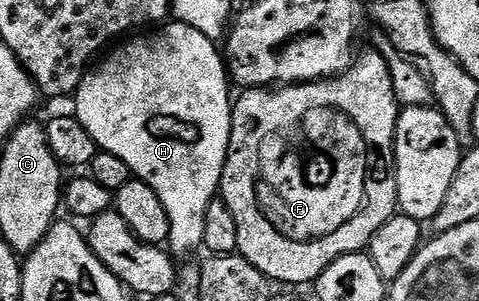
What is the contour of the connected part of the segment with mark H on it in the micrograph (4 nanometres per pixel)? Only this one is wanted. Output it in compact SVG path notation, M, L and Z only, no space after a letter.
M169 22L138 36L141 36L138 40L126 39L117 46L122 48L114 47L101 65L98 63L92 70L86 71L75 93L75 115L100 151L123 158L130 173L136 179L147 182L147 186L159 194L159 202L163 202L163 210L167 210L167 218L171 222L168 251L174 261L184 262L196 257L197 251L202 251L207 206L218 195L221 186L233 117L233 100L229 96L231 80L222 49L192 26Z

